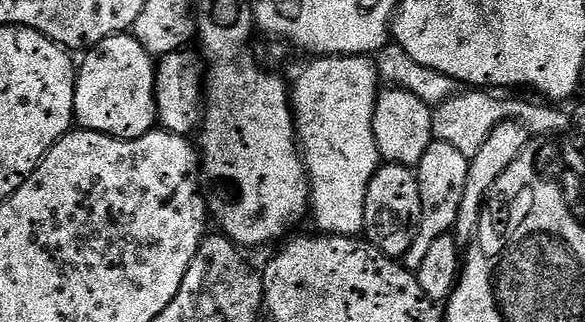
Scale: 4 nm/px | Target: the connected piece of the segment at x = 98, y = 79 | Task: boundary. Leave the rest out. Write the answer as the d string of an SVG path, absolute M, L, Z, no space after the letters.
M120 33L103 39L84 54L77 69L75 83L75 107L73 116L76 124L82 129L90 129L103 135L119 139L139 139L153 132L157 119L155 103L155 61L145 48L129 33Z

